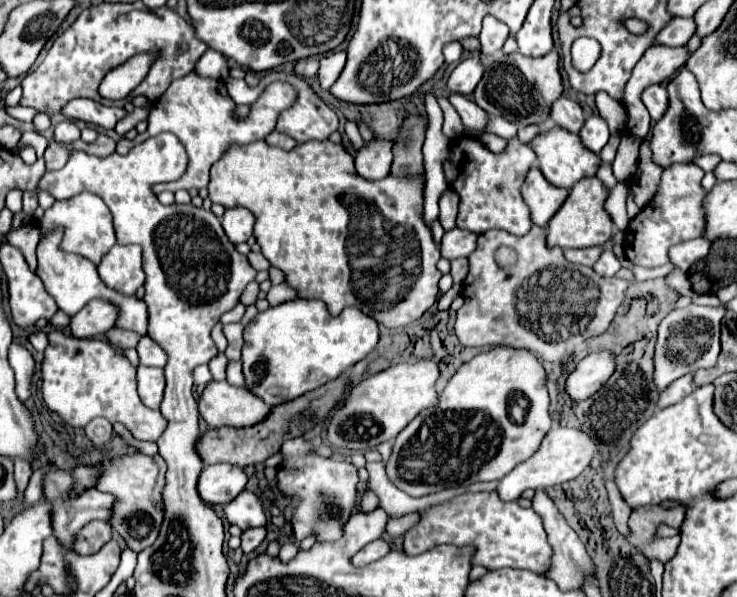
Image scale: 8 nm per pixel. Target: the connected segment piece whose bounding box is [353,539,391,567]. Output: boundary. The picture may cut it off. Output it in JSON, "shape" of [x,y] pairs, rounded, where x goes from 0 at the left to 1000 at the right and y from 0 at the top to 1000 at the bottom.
{"shape":[[[509,903],[509,906],[503,906],[501,913],[495,913],[495,916],[479,933],[479,946],[493,950],[493,946],[498,946],[498,943],[506,943],[506,940],[522,933],[528,923],[531,923],[531,916],[528,916],[528,910],[525,910],[522,903]]]}

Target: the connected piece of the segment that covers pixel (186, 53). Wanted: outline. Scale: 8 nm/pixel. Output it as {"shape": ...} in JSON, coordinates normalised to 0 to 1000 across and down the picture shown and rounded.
{"shape":[[[191,2],[137,5],[132,12],[115,15],[107,25],[107,32],[75,65],[72,79],[64,85],[64,95],[53,109],[53,116],[39,122],[28,136],[31,146],[28,176],[45,179],[66,196],[83,189],[85,179],[104,162],[118,162],[132,173],[167,179],[170,173],[175,173],[175,162],[164,169],[148,169],[134,159],[134,139],[151,116],[172,106],[178,95],[191,89],[210,89],[210,99],[205,106],[199,129],[180,152],[180,162],[199,159],[202,169],[213,169],[227,152],[235,132],[243,132],[256,119],[262,119],[265,106],[281,82],[284,79],[273,65],[267,65],[259,39],[248,35],[229,12],[224,12],[224,25],[221,22],[216,25],[216,18],[197,15]]]}

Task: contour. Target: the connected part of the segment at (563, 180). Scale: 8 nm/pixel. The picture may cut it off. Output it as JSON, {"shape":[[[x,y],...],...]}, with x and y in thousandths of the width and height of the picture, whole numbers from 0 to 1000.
{"shape":[[[758,209],[734,219],[723,236],[720,236],[723,253],[729,256],[731,266],[731,283],[739,293],[739,300],[745,307],[750,307],[753,313],[764,313],[764,317],[775,317],[783,303],[794,300],[794,296],[805,296],[815,276],[815,266],[802,256],[799,250],[791,246],[791,240],[786,236],[786,226],[772,223],[769,216],[761,216]]]}

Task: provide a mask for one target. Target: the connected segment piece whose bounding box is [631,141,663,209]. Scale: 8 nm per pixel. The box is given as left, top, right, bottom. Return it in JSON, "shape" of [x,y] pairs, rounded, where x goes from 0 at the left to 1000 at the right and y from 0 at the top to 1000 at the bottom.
{"shape":[[[875,236],[870,243],[867,283],[864,283],[864,293],[862,293],[864,307],[856,307],[856,323],[859,323],[864,347],[872,350],[883,337],[883,330],[889,327],[889,320],[894,313],[897,290],[900,290],[900,283],[894,283],[894,276],[889,276],[883,270],[883,250],[881,250],[881,240]]]}

